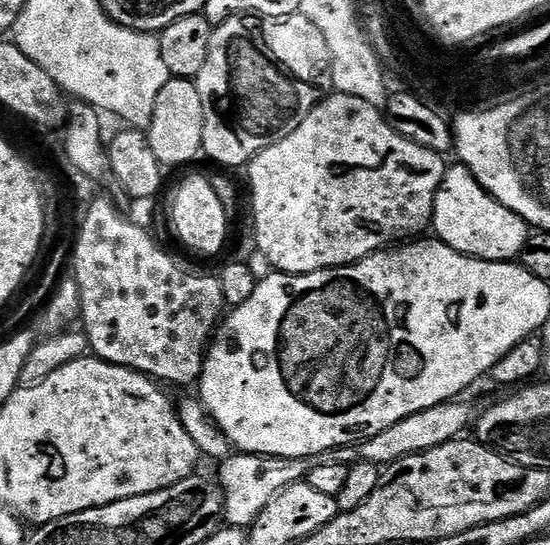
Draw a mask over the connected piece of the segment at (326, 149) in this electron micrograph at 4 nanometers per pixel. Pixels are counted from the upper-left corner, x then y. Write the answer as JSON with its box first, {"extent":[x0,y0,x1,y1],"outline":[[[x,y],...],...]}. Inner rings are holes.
{"extent":[248,92,448,276],"outline":[[[343,92],[331,94],[321,100],[316,107],[280,142],[268,146],[263,152],[257,152],[248,165],[250,171],[250,200],[254,203],[254,236],[258,239],[257,251],[268,258],[271,269],[287,272],[293,276],[303,276],[316,270],[325,268],[343,268],[345,264],[355,264],[365,256],[374,252],[381,252],[399,242],[410,242],[421,237],[422,232],[431,227],[434,219],[434,199],[438,193],[440,182],[444,178],[448,167],[443,153],[434,152],[430,148],[418,145],[409,138],[402,136],[390,125],[389,119],[384,115],[383,109],[376,104],[364,102],[364,98],[349,96]]]}

